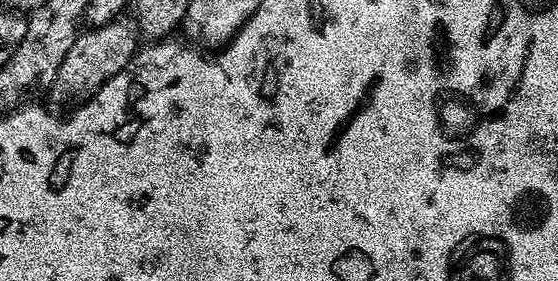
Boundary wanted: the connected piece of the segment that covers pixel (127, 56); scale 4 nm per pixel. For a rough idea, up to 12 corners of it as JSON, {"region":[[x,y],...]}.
{"region":[[131,20],[77,35],[54,92],[87,99],[138,52]]}

